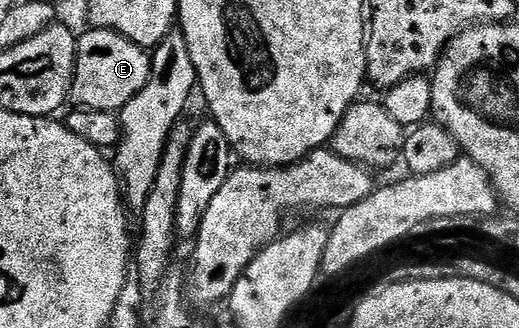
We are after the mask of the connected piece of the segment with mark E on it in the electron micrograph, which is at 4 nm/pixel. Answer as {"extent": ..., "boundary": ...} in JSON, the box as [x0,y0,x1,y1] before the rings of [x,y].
{"extent":[71,27,152,113],"boundary":[[[89,27],[76,42],[76,69],[72,75],[71,99],[79,107],[119,113],[146,86],[152,57],[130,38],[105,28]]]}

